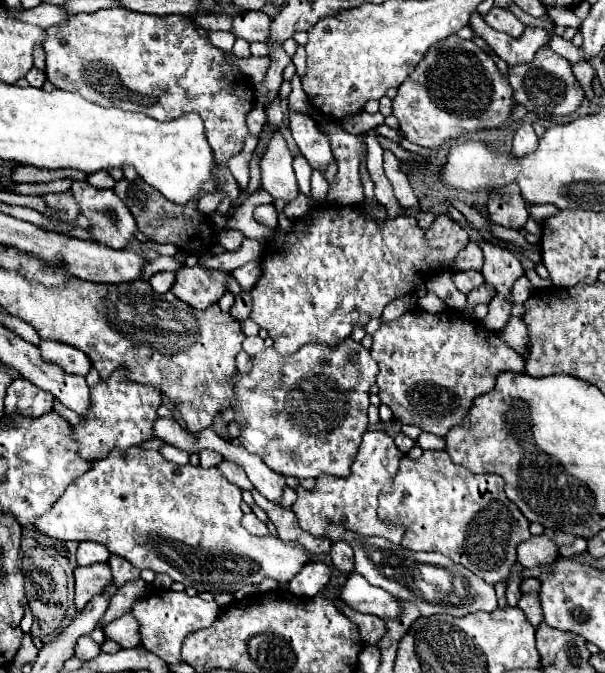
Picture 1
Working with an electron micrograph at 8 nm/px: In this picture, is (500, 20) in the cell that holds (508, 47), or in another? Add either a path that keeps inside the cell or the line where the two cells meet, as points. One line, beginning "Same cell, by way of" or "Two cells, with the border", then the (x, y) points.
Two cells, with the border (483, 17), (483, 20), (491, 28), (515, 38), (519, 38), (526, 27)

